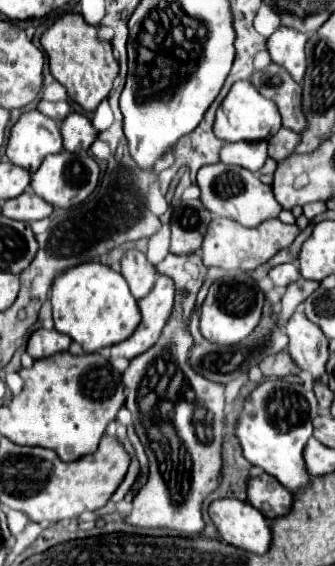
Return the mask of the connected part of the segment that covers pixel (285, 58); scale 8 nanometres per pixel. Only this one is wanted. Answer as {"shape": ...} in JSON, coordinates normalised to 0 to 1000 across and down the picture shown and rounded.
{"shape":[[[836,46],[800,67],[800,92],[812,99],[812,110],[848,117],[884,145],[901,145],[901,138],[907,138],[913,74],[919,74],[913,60],[878,53],[878,49],[854,49],[854,46]]]}

